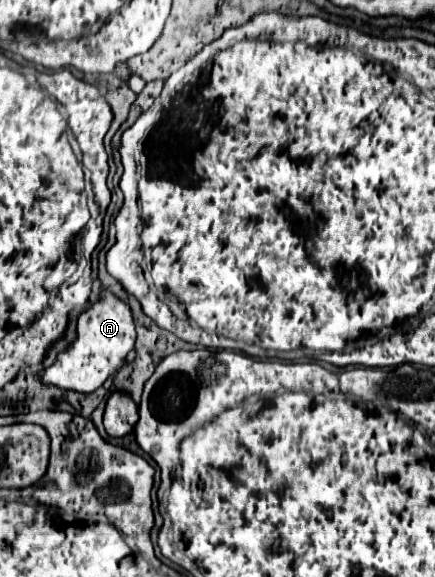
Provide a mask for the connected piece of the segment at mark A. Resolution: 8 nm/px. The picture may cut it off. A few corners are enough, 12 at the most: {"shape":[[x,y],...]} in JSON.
{"shape":[[110,291],[42,383],[92,393],[134,349],[130,307]]}

